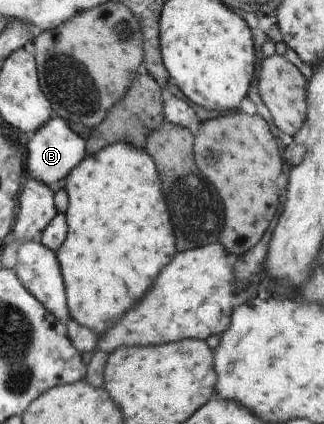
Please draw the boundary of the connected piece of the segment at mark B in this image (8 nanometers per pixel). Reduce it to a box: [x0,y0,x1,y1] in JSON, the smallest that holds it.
[25,115,87,186]

